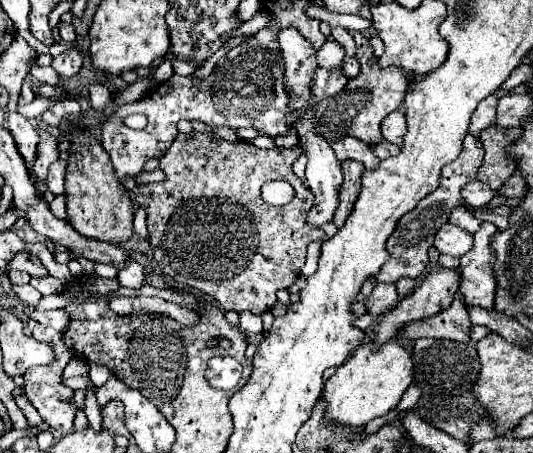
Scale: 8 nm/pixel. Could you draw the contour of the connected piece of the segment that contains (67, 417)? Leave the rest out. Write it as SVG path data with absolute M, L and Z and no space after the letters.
M37 326L33 330L33 336L39 340L39 342L47 342L51 344L53 352L55 352L55 360L51 364L45 364L45 366L35 366L35 368L29 368L25 372L25 394L29 398L29 402L37 408L37 412L41 414L41 418L49 424L49 428L53 428L55 432L59 434L71 434L73 432L73 418L75 418L75 412L77 412L77 406L73 402L73 390L63 386L61 384L61 374L63 374L63 368L65 364L71 360L71 352L67 350L67 346L63 344L61 340L61 334L55 332L53 328L45 328L45 326Z

